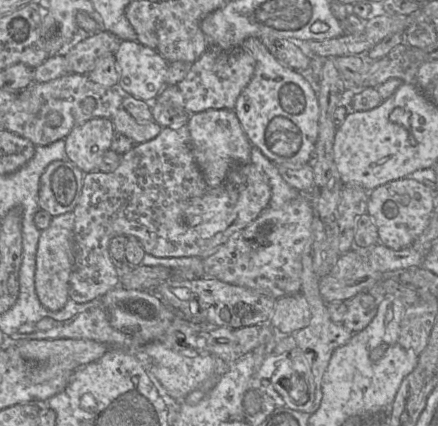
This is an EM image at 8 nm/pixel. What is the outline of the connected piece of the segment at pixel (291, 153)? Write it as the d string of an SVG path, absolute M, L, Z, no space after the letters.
M250 37L240 47L249 52L256 62L253 77L239 95L233 110L250 143L276 166L312 165L316 141L319 136L320 107L317 89L306 78L305 74L279 62L261 43L259 38Z

